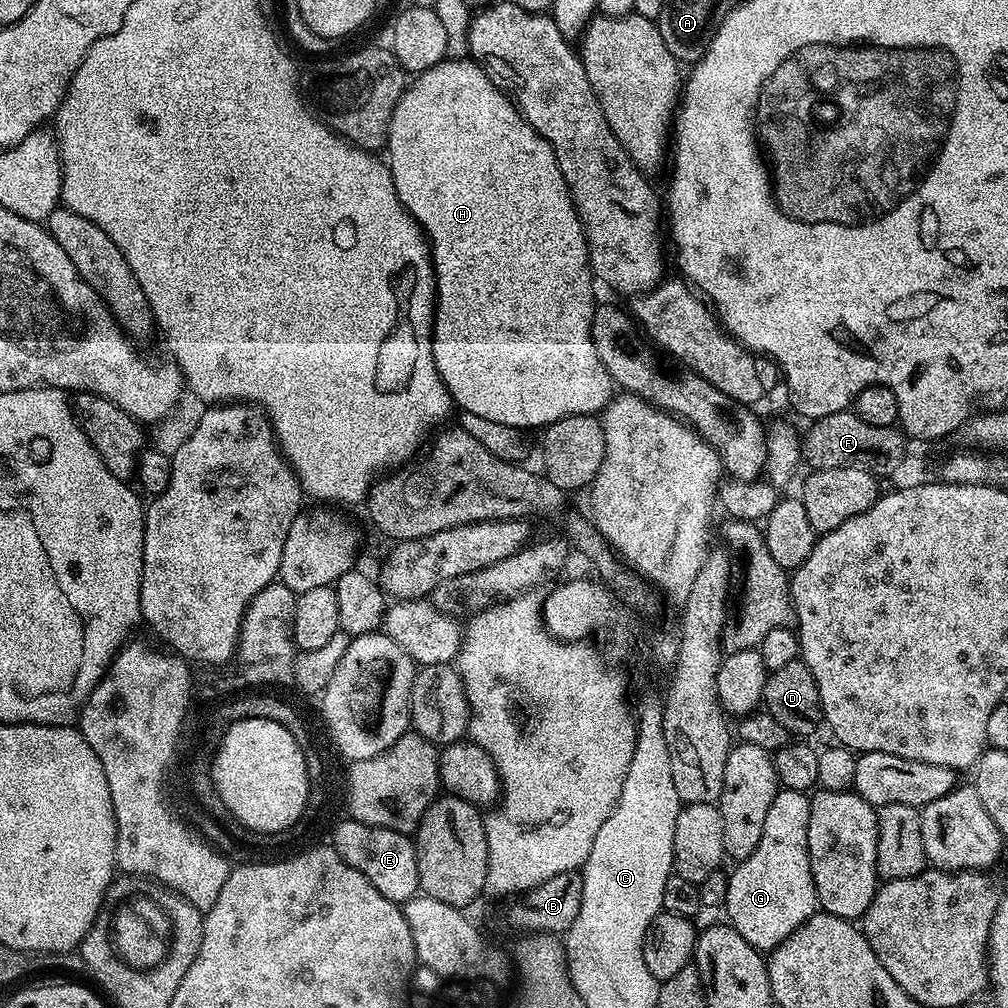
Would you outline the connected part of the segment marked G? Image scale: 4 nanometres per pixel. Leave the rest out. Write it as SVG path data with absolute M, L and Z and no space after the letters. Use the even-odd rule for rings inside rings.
M780 788L766 823L762 826L762 838L750 854L750 858L739 861L728 876L728 893L724 908L732 927L750 942L750 946L761 950L777 948L782 941L802 922L806 922L816 911L816 887L810 870L808 857L808 827L810 826L809 793Z

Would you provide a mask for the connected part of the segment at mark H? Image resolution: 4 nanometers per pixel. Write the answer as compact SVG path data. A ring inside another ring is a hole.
M471 58L461 60L445 59L438 66L434 66L430 70L419 73L415 77L416 80L405 87L402 98L398 102L398 106L394 106L394 114L392 121L388 127L388 143L386 145L386 163L392 170L394 178L394 190L396 196L402 202L402 206L407 210L415 220L420 224L420 229L424 231L424 235L428 237L428 247L432 250L432 269L436 275L436 307L434 309L434 319L432 322L432 349L434 350L434 366L438 370L438 374L442 378L442 382L446 386L446 390L452 395L452 403L459 411L469 411L478 414L479 417L490 418L491 421L500 422L505 426L517 428L519 430L527 430L526 428L538 428L544 430L549 424L558 422L570 415L590 415L596 416L603 413L608 403L614 399L614 385L610 374L606 370L606 366L602 366L602 358L598 358L598 350L594 350L594 338L592 337L592 315L598 303L597 297L592 297L592 284L594 285L594 277L592 268L588 264L588 239L584 236L584 223L581 222L580 216L576 213L576 207L572 201L570 190L566 186L566 178L562 174L562 170L556 161L554 150L550 146L550 142L546 142L546 138L542 138L536 133L528 123L524 120L524 115L518 111L515 104L501 92L498 86L494 86L494 82L490 82L490 78L484 69Z

